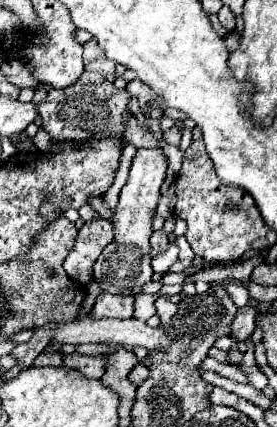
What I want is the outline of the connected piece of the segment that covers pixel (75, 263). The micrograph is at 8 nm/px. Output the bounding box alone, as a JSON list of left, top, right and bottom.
[64,217,114,285]

